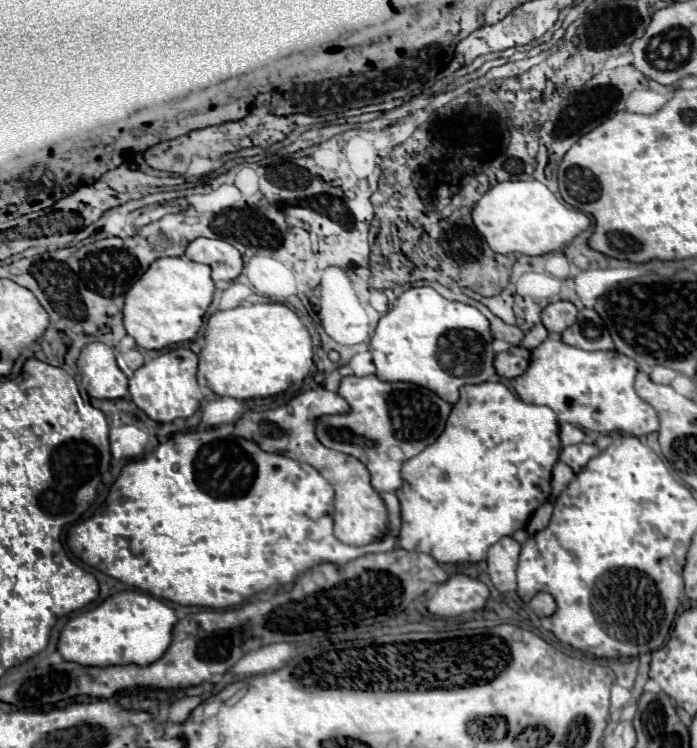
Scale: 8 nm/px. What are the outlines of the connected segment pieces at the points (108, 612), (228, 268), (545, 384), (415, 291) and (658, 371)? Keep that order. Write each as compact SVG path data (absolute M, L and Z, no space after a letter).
M136 589L120 591L104 599L100 605L70 617L60 631L58 653L66 661L76 661L78 665L150 665L168 649L174 623L174 609L170 609L162 601Z
M198 237L186 247L184 257L196 263L210 265L214 281L230 283L242 271L242 257L238 249L234 249L230 243L220 239Z
M558 333L536 347L540 357L530 361L524 375L512 381L514 391L524 403L550 407L560 423L580 425L594 433L624 433L642 437L658 431L656 411L634 391L634 375L638 365L618 351L584 351L572 349L560 341Z
M410 287L398 297L398 303L382 315L370 341L370 351L376 377L382 381L424 385L444 401L456 403L462 385L496 379L490 341L488 319L476 307L448 301L432 287Z
M654 367L654 369L650 369L650 377L656 383L668 385L674 379L674 375L676 375L676 371L674 369L668 369L668 367Z

